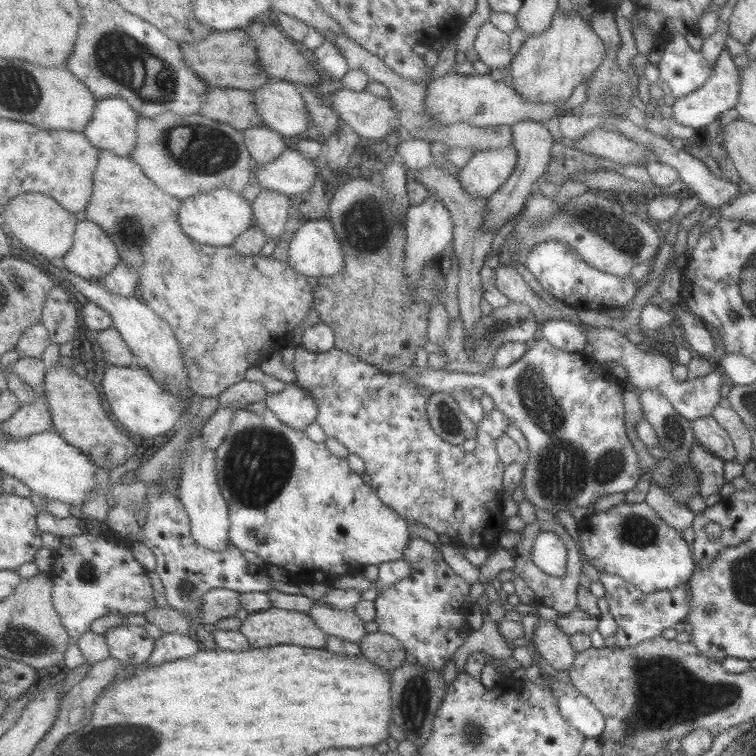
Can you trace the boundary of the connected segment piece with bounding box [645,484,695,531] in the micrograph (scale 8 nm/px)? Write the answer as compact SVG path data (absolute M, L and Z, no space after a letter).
M651 484L645 501L666 524L676 530L683 531L693 523L695 512L686 503L674 500L664 488L656 484Z

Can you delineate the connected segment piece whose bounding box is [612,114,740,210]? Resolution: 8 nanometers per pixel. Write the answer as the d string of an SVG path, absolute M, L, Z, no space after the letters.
M615 114L615 124L613 124L612 130L625 134L626 137L635 140L638 144L647 146L653 152L656 161L662 164L669 164L672 168L675 168L678 171L680 180L685 182L688 188L699 196L706 210L712 207L722 208L722 206L726 206L726 204L732 204L737 194L740 193L737 184L728 182L712 174L712 171L702 160L686 152L686 150L675 147L672 141L666 139L666 137L656 135L647 128L642 129L634 125L630 119L627 119L626 115Z

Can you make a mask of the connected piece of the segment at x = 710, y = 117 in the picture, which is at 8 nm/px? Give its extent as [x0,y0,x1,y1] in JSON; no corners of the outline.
[671,49,740,129]

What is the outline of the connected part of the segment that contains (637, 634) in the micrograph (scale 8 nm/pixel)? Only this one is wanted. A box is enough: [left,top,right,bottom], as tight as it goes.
[599,571,691,647]

